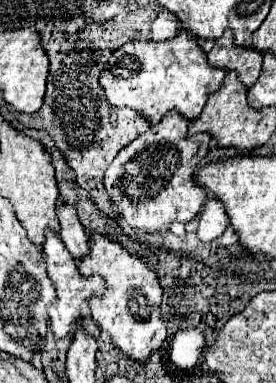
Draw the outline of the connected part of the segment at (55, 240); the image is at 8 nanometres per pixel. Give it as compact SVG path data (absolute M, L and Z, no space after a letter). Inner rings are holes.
M47 232L45 234L45 260L47 260L47 274L51 278L51 282L57 288L57 300L51 304L49 308L49 318L51 318L51 330L57 338L65 338L65 336L73 336L77 322L81 320L81 308L83 304L87 304L91 300L91 296L103 296L103 278L101 276L91 276L85 278L79 274L77 270L77 262L73 260L73 256L67 252L67 248L61 244L61 238L55 232Z

